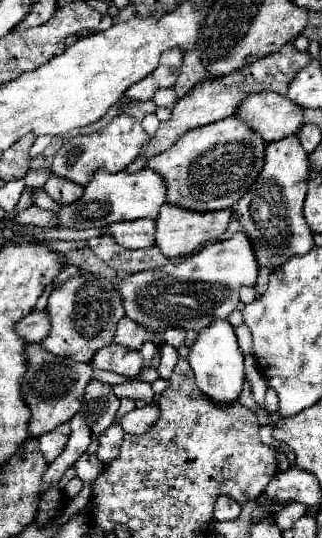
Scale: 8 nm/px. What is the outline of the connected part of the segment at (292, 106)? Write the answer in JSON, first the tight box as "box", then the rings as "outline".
{"box":[236,93,304,141],"outline":[[[278,93],[248,95],[236,115],[246,119],[266,141],[280,141],[304,127],[304,109]]]}

